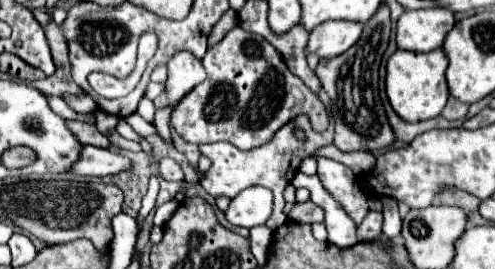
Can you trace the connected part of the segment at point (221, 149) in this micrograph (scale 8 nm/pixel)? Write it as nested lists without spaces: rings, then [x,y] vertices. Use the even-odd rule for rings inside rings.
[[[299,115],[293,121],[289,122],[289,125],[285,125],[275,137],[273,141],[269,141],[267,145],[261,145],[257,149],[251,149],[251,151],[239,151],[237,147],[233,147],[231,143],[215,143],[215,144],[202,144],[199,146],[199,153],[209,157],[211,159],[211,167],[209,171],[201,177],[201,187],[213,195],[213,197],[219,197],[219,195],[225,195],[229,199],[233,199],[237,193],[241,193],[243,189],[247,187],[253,187],[253,185],[261,185],[261,187],[267,187],[271,189],[273,193],[273,201],[275,201],[275,209],[271,213],[271,219],[265,223],[271,231],[279,225],[285,223],[285,215],[283,215],[283,207],[285,207],[285,199],[283,199],[283,191],[285,187],[291,183],[291,179],[295,177],[295,173],[299,171],[299,165],[305,157],[309,155],[315,155],[315,151],[323,145],[329,145],[333,143],[333,119],[331,119],[331,125],[327,127],[325,133],[315,133],[311,129],[310,122],[307,116]],[[295,129],[301,129],[305,133],[305,141],[299,141],[295,137]]]

